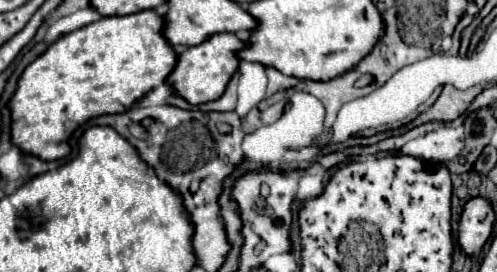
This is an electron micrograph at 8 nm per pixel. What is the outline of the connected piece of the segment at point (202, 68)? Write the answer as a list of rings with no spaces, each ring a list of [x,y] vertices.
[[[225,32],[225,34],[213,34],[205,42],[185,48],[177,56],[175,68],[167,76],[165,84],[177,96],[185,98],[189,104],[203,104],[203,102],[217,100],[225,92],[225,86],[227,86],[229,78],[233,76],[233,72],[239,66],[239,58],[233,54],[233,50],[237,50],[237,46],[241,46],[241,42],[243,40],[239,40],[235,34]]]

